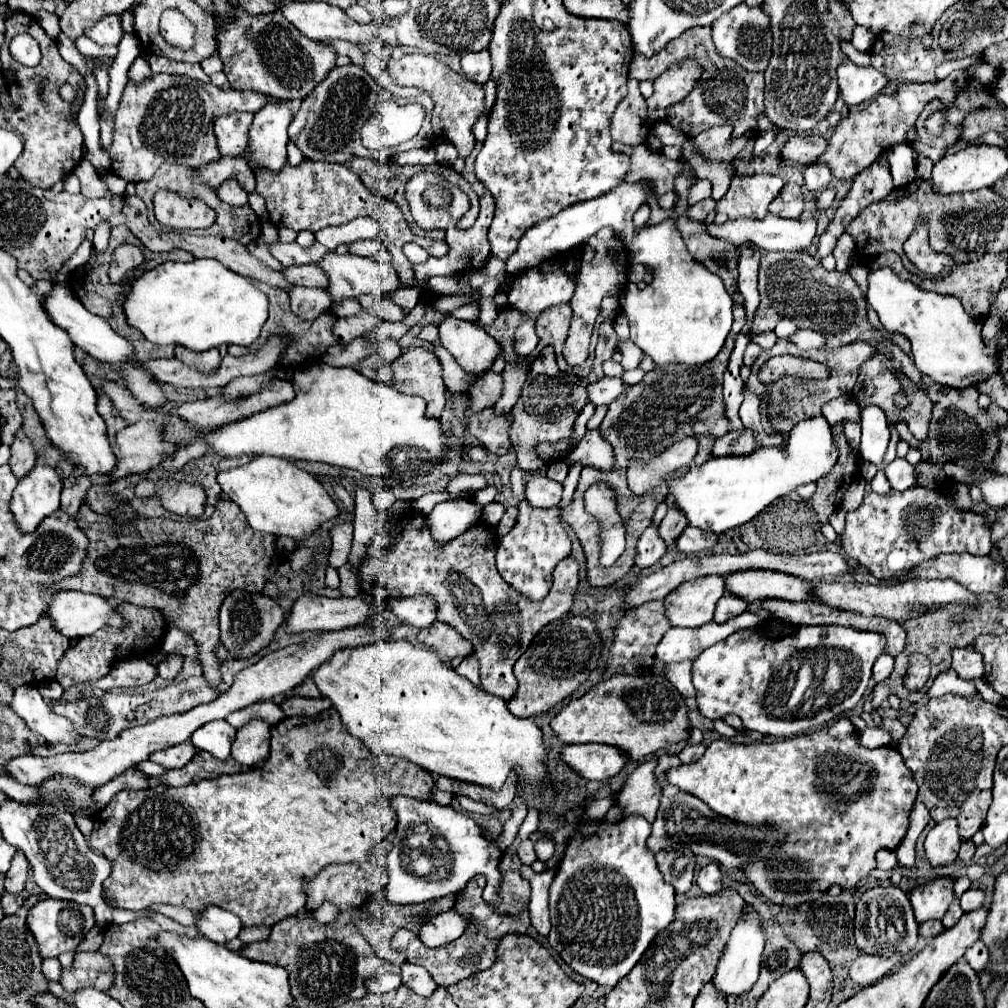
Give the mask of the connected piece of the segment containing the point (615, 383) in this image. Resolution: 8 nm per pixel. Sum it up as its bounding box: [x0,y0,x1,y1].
[587,377,623,405]

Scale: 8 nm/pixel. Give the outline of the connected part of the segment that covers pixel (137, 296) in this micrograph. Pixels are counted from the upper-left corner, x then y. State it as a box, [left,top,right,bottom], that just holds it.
[123,259,267,351]

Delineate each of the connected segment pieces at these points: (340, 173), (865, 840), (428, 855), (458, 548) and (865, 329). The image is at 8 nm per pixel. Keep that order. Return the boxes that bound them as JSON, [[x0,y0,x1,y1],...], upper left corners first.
[[255,159,417,287],[667,717,919,907],[389,797,501,903],[359,513,577,699],[753,251,927,379]]

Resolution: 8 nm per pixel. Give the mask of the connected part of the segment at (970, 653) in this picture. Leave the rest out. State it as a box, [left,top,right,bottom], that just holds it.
[951,649,983,679]

